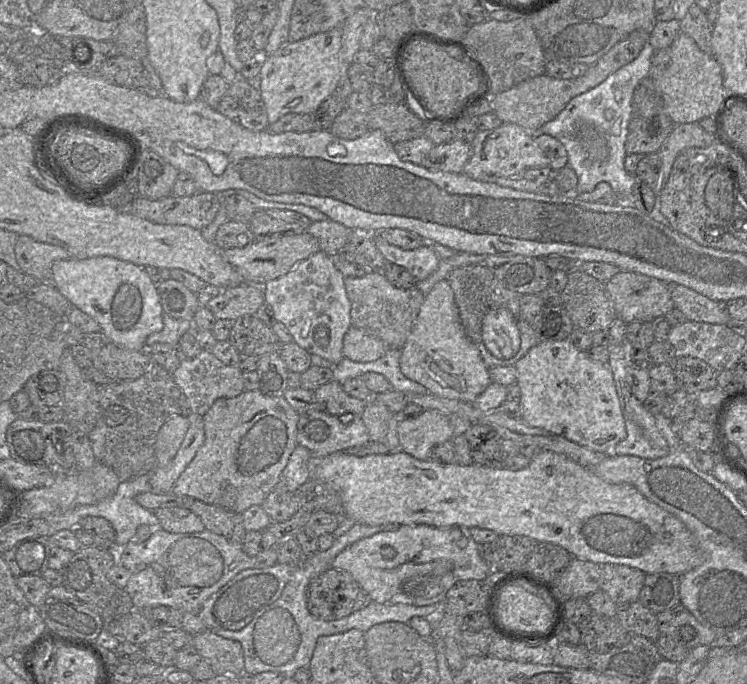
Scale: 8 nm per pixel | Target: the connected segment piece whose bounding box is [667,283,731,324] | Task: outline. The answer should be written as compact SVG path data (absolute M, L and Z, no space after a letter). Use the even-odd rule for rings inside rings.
M667 283L674 307L679 309L687 320L705 322L710 324L727 324L731 319L727 309L727 302L714 301L693 289L678 283Z

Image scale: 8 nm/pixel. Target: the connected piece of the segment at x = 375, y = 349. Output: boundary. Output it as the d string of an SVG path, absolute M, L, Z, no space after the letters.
M351 326L344 335L343 357L356 362L371 362L381 358L388 346L358 327Z

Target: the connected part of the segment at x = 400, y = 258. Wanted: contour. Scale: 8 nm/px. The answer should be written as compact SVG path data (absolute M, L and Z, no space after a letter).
M378 234L373 235L373 240L387 264L404 267L416 281L429 277L437 269L441 260L432 245L428 243L413 250L404 250L388 243Z

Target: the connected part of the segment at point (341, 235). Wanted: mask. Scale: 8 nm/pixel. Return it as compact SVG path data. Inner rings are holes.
M329 219L311 222L307 232L318 239L321 251L328 255L340 253L354 234L353 230Z

